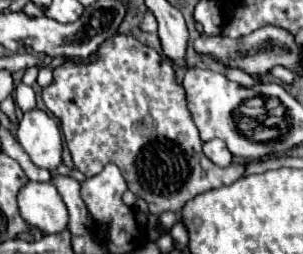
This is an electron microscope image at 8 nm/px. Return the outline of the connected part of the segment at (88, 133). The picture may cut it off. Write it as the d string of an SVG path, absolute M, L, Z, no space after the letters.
M115 34L105 40L105 44L97 50L97 56L97 62L87 66L67 62L55 68L55 82L43 88L45 106L57 120L61 120L61 130L73 162L85 176L95 176L101 168L105 168L105 164L113 162L123 172L129 190L149 204L151 214L161 214L167 210L179 212L193 196L211 188L233 184L245 174L247 164L231 162L229 166L219 168L201 152L203 142L193 118L189 116L185 88L177 82L175 66L167 56L159 56L153 48L143 46L133 36L125 34Z

